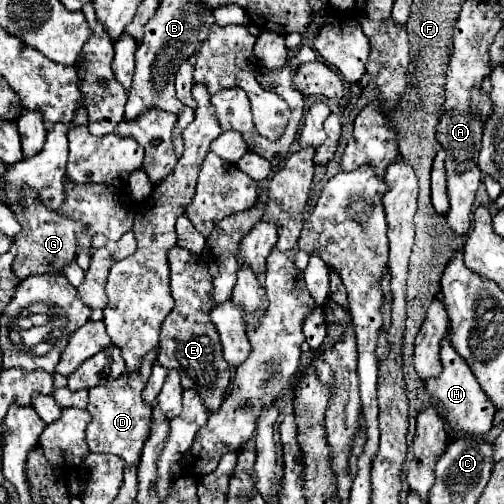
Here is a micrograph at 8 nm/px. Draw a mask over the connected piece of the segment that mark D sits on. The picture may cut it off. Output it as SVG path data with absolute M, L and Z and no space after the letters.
M156 350L150 352L144 362L142 368L132 374L132 376L124 376L118 378L114 382L96 386L88 390L88 412L92 414L92 422L86 428L86 442L90 452L108 452L108 454L116 454L122 460L126 460L128 464L136 464L144 446L144 440L148 436L150 430L150 422L152 422L152 406L142 402L142 390L146 386L146 380L150 376L150 370L156 362Z

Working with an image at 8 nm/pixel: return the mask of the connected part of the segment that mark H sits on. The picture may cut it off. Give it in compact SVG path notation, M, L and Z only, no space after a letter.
M448 336L442 342L440 360L442 360L442 372L438 374L438 378L432 378L426 382L426 390L432 396L434 406L442 412L444 420L448 422L448 426L452 426L452 430L460 430L462 434L468 434L468 436L488 434L492 428L496 406L486 398L486 394L478 386L472 370L468 368L468 364L452 348Z

